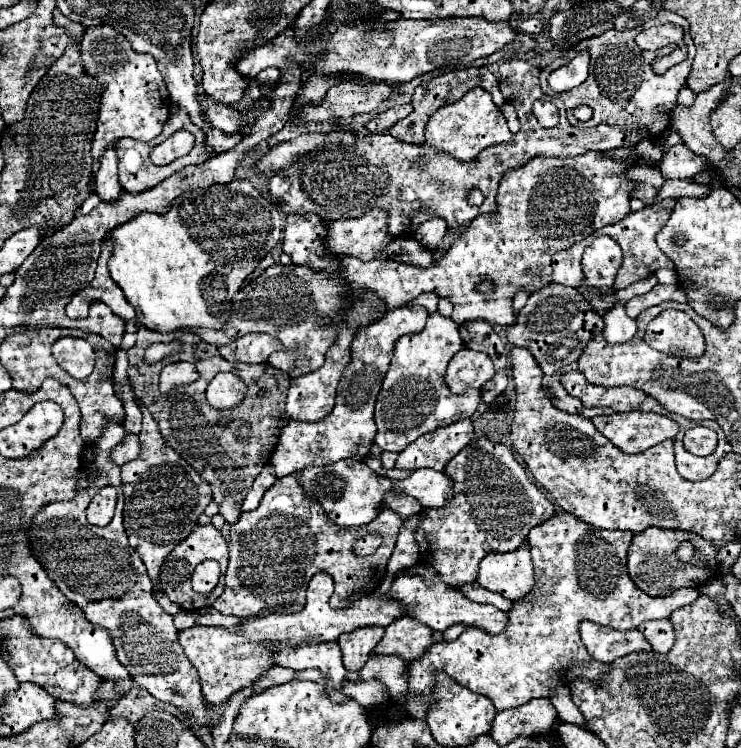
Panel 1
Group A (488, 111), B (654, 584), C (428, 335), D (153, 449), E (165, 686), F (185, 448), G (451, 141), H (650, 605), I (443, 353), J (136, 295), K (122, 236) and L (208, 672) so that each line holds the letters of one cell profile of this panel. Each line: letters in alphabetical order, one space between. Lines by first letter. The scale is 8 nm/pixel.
A G
B
C I
D
E
F
H
J K
L

